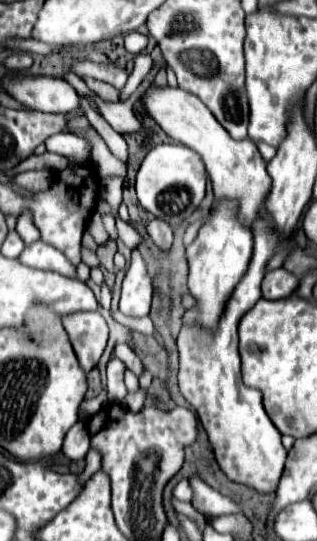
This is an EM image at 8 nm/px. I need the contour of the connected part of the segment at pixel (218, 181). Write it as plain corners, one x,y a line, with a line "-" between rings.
149,86
145,92
141,92
139,100
145,114
149,114
167,136
195,150
203,158
215,196
241,198
241,218
245,218
245,222
251,226
253,218
257,218
257,210
261,210
261,198
269,194
269,174
265,170
267,164
261,158
257,146
253,146
247,138
241,142
229,138
227,130
215,120
211,110
195,94
179,86

